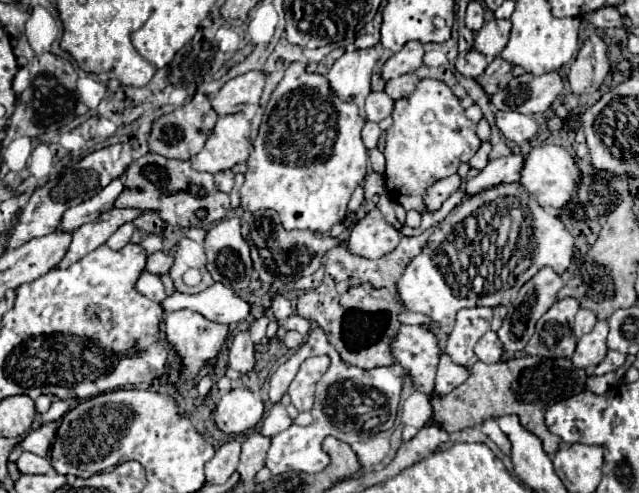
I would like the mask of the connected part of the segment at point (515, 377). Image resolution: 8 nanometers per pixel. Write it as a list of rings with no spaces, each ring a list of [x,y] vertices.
[[[525,356],[513,358],[509,362],[485,364],[475,362],[470,368],[470,375],[459,388],[443,398],[431,398],[435,408],[433,420],[429,424],[441,424],[449,434],[459,432],[471,426],[479,426],[489,418],[499,418],[503,414],[517,414],[521,424],[541,438],[543,450],[551,456],[559,450],[561,438],[551,434],[545,426],[545,412],[559,400],[567,400],[585,390],[587,372],[583,368],[575,368],[569,358],[539,358]]]

